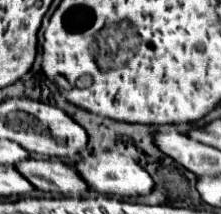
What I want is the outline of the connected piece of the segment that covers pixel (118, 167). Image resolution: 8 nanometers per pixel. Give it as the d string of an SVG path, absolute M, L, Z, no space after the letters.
M99 151L99 155L85 153L77 171L89 181L93 191L103 195L143 197L149 195L155 185L151 175L139 163L111 151Z

